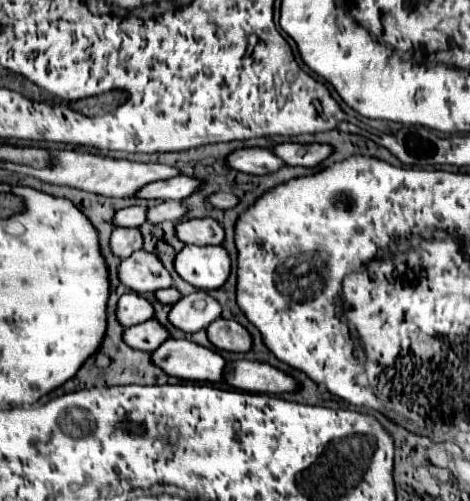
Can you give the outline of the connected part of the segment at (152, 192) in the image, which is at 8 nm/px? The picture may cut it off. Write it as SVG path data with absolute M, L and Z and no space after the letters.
M175 176L169 180L159 180L153 184L145 184L141 192L137 192L137 198L147 198L147 200L183 200L189 194L193 194L199 188L199 180L189 178L189 176Z

